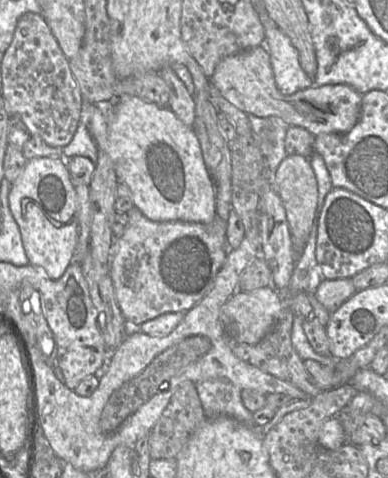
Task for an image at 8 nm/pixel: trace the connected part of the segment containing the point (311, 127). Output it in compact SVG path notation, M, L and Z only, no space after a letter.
M265 45L225 57L219 62L209 79L222 96L241 111L258 117L277 117L282 123L302 127L315 136L348 132L355 126L360 117L363 94L346 84L312 85L294 94L283 95L276 86L270 54Z

